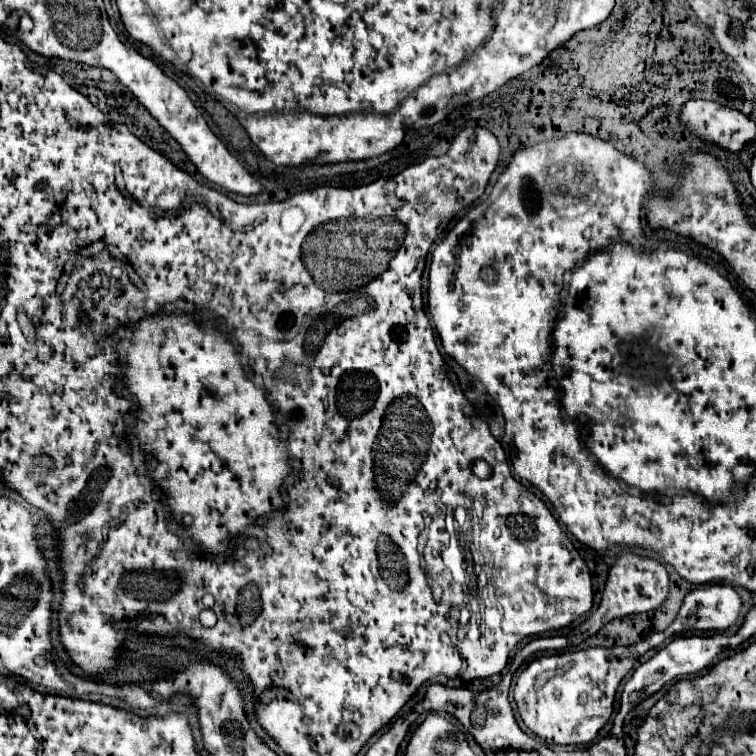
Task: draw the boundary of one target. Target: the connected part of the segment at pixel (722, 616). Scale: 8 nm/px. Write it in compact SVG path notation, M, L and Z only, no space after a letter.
M712 584L706 588L698 588L684 598L684 604L682 604L676 620L672 622L672 626L666 632L662 632L662 642L666 642L670 636L684 632L684 630L712 630L712 632L728 630L730 626L736 624L736 620L740 616L740 608L742 608L742 600L740 600L738 592L728 584Z

